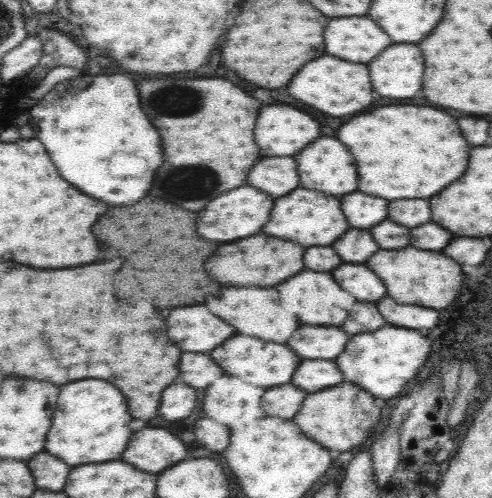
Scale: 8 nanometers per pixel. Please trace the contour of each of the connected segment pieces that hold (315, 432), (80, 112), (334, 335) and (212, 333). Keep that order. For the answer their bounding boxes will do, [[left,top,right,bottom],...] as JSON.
[[292,380,379,452],[29,74,162,206],[288,326,348,360],[164,306,234,353]]

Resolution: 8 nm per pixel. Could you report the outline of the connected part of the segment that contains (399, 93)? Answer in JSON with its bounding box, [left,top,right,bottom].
[366,44,424,98]

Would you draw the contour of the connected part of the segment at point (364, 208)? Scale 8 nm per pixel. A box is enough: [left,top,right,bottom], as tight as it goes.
[340,192,386,228]

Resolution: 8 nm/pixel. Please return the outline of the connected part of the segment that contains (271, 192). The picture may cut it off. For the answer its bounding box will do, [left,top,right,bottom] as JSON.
[246,158,298,196]

